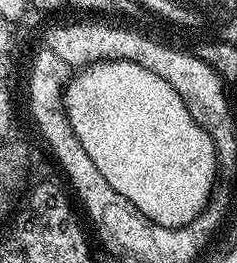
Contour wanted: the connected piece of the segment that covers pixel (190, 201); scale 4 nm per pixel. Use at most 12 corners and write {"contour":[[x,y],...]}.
{"contour":[[96,62],[64,106],[100,175],[148,219],[206,210],[218,156],[184,99]]}

